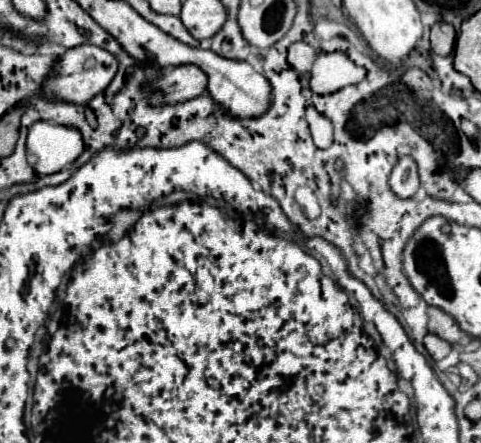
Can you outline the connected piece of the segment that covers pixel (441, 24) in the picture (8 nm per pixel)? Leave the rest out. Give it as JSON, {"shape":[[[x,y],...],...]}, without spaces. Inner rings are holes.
{"shape":[[[438,21],[432,25],[430,29],[430,43],[432,43],[432,51],[436,55],[450,55],[454,49],[454,39],[456,39],[456,29],[446,23],[446,21]]]}

